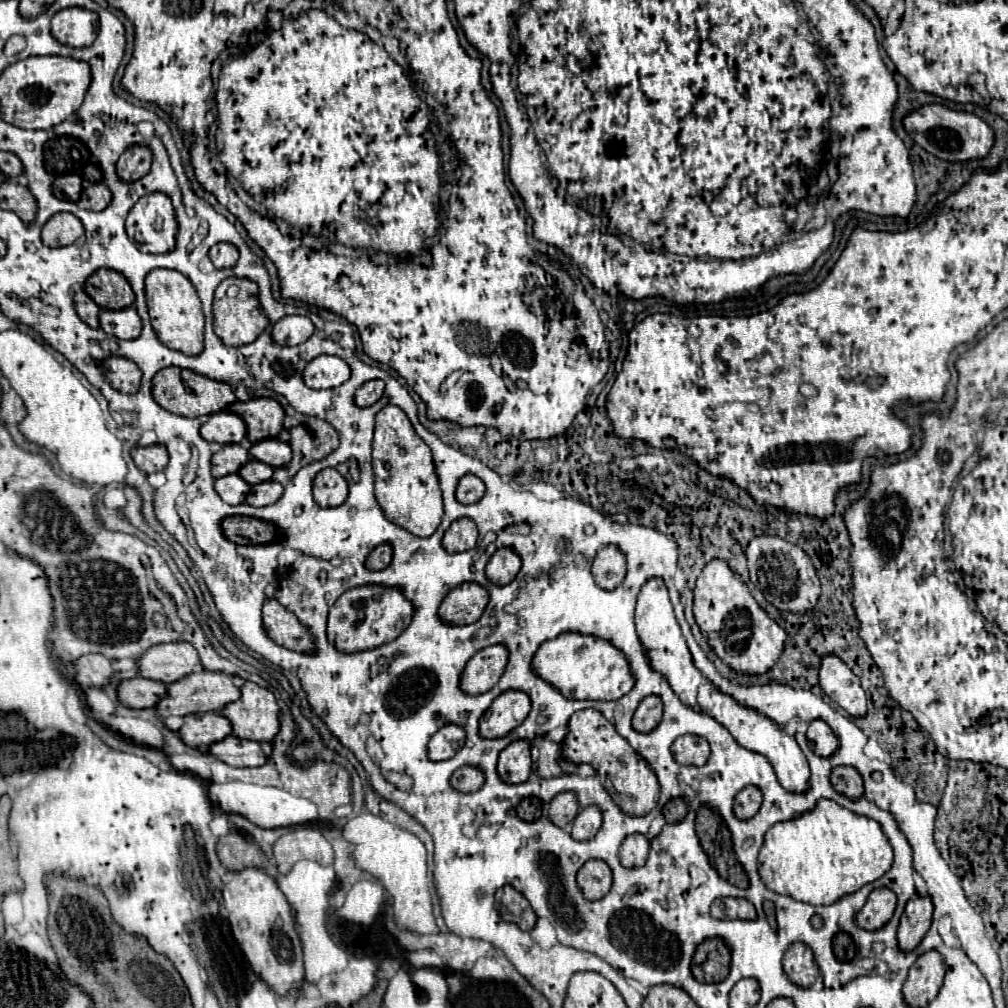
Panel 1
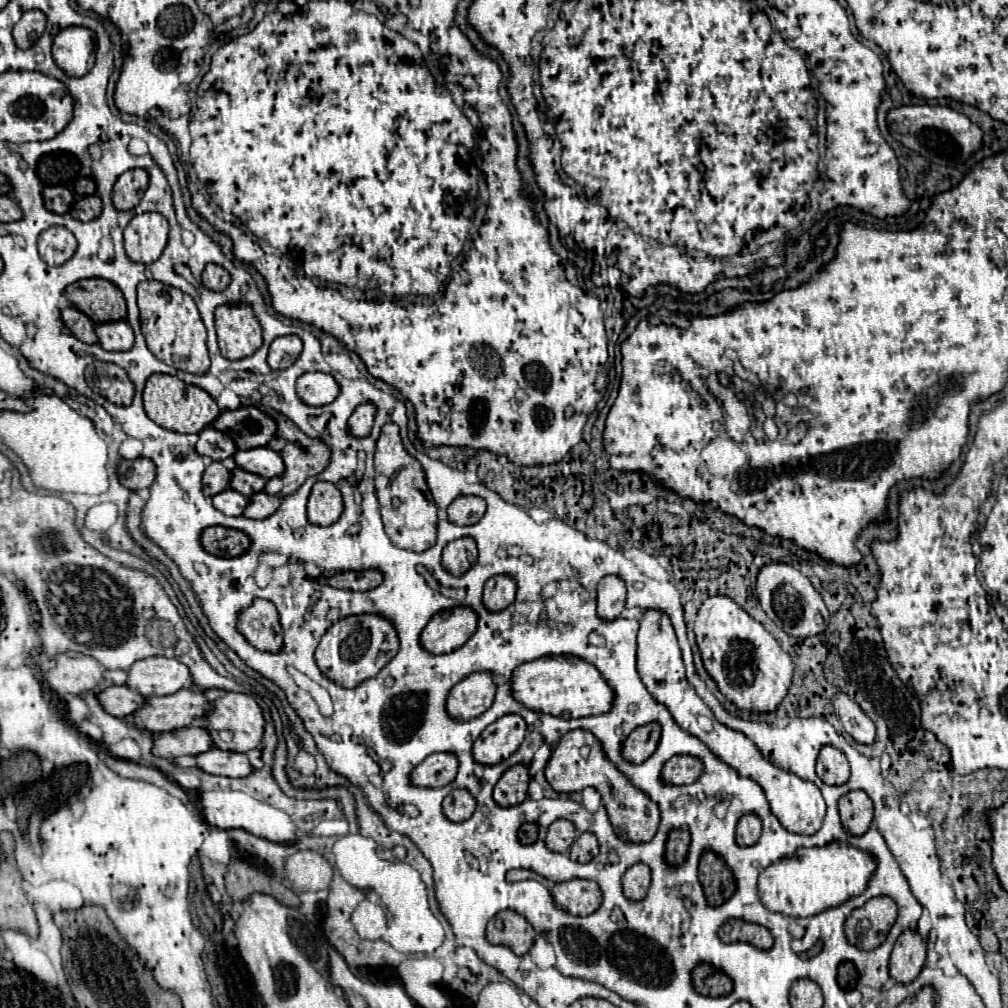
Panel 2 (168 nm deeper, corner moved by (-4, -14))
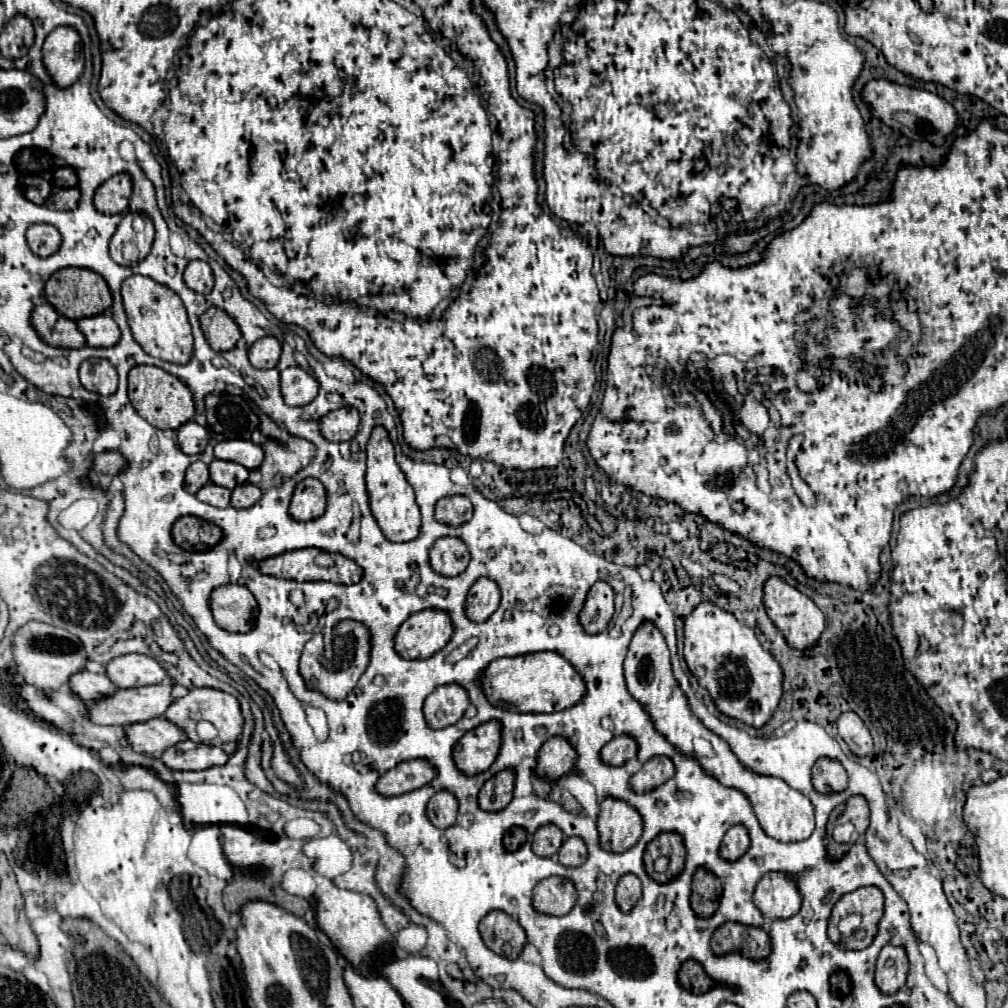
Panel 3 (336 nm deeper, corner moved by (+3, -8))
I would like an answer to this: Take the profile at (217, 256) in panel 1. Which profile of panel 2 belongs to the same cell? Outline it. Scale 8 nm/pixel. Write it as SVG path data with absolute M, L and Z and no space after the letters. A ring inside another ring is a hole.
M209 263L203 271L203 283L213 291L223 291L231 283L231 275L221 265Z

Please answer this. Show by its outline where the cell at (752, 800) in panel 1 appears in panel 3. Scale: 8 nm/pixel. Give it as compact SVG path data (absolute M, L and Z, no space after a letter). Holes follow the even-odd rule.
M734 825L726 831L726 835L720 843L718 855L726 861L738 861L748 851L748 847L750 847L748 831L742 825Z

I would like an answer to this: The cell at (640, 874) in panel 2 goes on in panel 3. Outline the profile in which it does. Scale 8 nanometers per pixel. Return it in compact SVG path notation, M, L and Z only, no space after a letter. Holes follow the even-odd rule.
M624 875L616 885L616 903L620 911L628 913L642 897L642 885L636 875Z

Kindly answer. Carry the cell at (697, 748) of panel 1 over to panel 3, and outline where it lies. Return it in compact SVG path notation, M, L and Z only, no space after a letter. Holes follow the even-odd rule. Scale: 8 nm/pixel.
M652 757L642 765L638 773L630 777L630 789L634 789L634 793L646 793L666 783L672 775L674 775L674 765L668 757Z

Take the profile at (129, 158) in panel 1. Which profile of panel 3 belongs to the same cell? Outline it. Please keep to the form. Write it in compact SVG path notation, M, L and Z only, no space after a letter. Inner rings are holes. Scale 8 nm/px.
M118 173L96 189L94 207L100 213L124 213L128 209L130 195L132 195L130 177L126 173Z

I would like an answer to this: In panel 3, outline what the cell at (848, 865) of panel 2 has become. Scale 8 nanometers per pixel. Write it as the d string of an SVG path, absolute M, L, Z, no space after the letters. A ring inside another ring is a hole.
M768 873L756 885L754 903L766 919L788 919L800 911L802 897L794 879L784 873Z

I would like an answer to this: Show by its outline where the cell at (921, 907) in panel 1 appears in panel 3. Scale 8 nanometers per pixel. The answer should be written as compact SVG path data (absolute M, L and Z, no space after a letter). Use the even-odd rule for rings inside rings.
M888 943L878 955L876 987L886 995L896 993L898 989L902 989L902 985L906 985L906 975L908 975L906 951L902 947L894 947Z

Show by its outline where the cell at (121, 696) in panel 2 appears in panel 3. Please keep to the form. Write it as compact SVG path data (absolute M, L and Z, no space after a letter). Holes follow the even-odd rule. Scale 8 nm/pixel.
M80 669L70 677L68 687L72 693L76 693L82 701L96 701L116 691L112 681L104 673L90 673L88 669Z

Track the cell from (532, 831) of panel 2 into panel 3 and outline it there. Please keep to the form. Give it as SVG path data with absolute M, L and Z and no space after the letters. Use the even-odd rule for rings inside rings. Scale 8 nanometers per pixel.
M512 827L512 829L506 831L506 835L504 835L504 847L506 847L508 851L516 851L522 843L526 843L526 833L524 833L524 829Z

